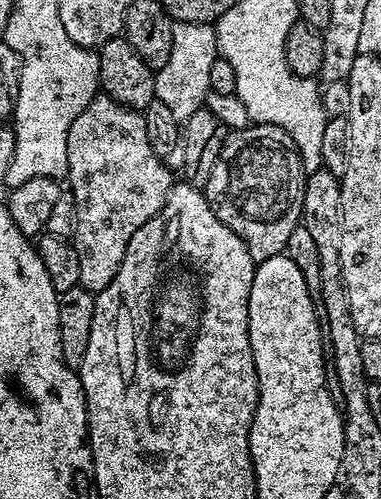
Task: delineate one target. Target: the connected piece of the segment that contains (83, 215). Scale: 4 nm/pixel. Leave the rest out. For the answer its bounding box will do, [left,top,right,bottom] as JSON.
[67,95,175,295]

